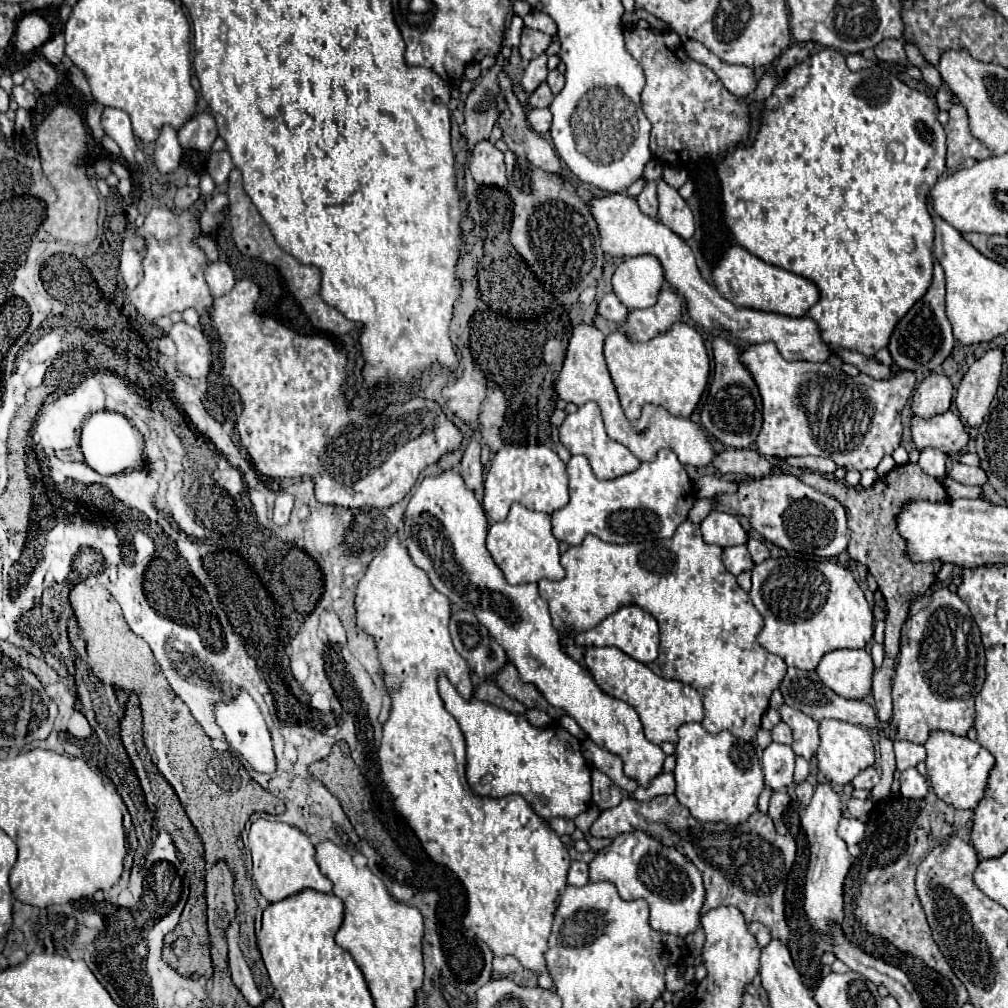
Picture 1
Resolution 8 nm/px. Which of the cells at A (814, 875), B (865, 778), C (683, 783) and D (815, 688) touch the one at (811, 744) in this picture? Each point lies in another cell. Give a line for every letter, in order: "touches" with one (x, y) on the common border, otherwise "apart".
A: apart
B: apart
C: apart
D: touches (801, 712)

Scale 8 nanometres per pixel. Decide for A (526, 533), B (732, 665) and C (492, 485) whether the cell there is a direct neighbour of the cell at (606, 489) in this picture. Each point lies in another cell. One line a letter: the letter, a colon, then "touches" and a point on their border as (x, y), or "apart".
A: touches (552, 530)
B: touches (629, 542)
C: touches (567, 489)

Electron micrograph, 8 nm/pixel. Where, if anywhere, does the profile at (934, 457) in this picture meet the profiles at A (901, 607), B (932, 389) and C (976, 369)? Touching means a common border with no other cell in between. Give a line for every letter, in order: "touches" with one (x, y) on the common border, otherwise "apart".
A: touches (928, 474)
B: apart
C: apart

